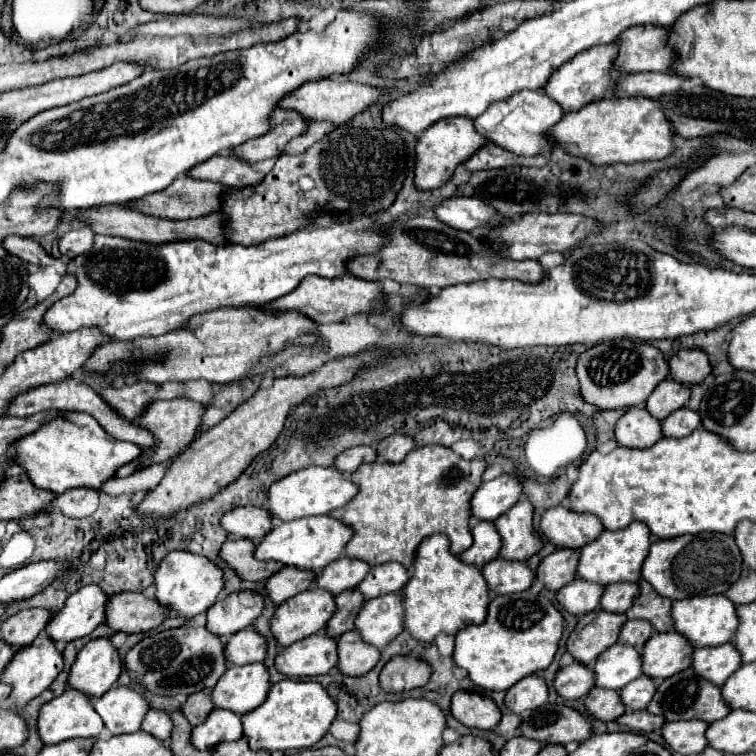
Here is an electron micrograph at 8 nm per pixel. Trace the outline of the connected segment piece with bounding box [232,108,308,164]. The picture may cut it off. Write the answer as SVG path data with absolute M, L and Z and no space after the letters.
M284 108L274 110L270 124L272 128L264 136L248 140L246 144L234 148L232 152L242 160L248 160L250 164L266 158L278 158L292 138L308 130L308 120L304 120L304 116L296 114L296 110L284 110Z

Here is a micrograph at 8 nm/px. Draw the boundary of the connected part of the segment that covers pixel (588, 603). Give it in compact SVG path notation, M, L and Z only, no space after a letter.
M576 578L572 584L566 584L564 588L560 588L560 592L556 594L556 600L572 616L584 616L598 608L602 590L604 586L600 584L592 584Z

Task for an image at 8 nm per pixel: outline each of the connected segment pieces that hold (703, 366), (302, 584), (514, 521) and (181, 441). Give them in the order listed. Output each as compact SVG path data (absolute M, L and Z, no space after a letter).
M680 350L668 364L672 378L682 384L700 384L712 372L708 356L702 350Z
M280 568L280 572L272 574L266 580L266 594L274 604L282 604L284 600L308 590L314 584L314 574L312 572L302 572L298 568Z
M524 496L520 498L504 516L500 516L494 526L500 530L502 538L502 548L498 558L504 560L528 560L534 552L542 548L542 540L534 536L532 528L532 504Z
M174 398L174 400L158 400L158 402L152 402L146 412L138 418L138 424L142 424L144 428L148 428L156 442L152 448L148 450L142 450L142 456L136 460L136 468L130 470L130 464L126 466L126 470L118 470L116 476L128 476L136 470L142 470L142 468L148 468L150 464L160 464L160 462L166 462L170 458L174 458L176 454L180 454L180 450L184 450L188 444L192 444L192 440L196 438L200 426L202 426L202 414L204 414L206 406L200 404L200 402L190 402L186 398Z

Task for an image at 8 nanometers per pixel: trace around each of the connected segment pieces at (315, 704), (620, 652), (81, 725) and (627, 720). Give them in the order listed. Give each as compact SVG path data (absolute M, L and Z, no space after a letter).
M282 680L272 684L266 702L242 716L244 736L252 750L302 750L314 746L330 728L336 704L318 682Z
M612 644L592 664L594 686L608 688L608 690L620 690L642 674L640 664L642 662L640 662L638 648L626 646L626 644L624 646Z
M66 690L40 708L38 736L42 744L58 744L74 738L98 738L104 724L88 696Z
M632 710L632 712L624 712L618 718L618 724L630 728L632 732L652 732L658 730L664 724L664 716L654 716L648 710Z

